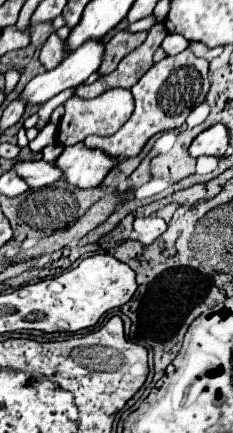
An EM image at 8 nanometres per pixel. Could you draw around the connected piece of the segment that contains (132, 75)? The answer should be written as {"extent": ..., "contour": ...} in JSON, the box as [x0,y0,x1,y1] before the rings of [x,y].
{"extent":[75,24,167,98],"contour":[[[163,24],[153,26],[149,30],[147,40],[139,48],[135,48],[131,54],[127,54],[115,72],[101,76],[93,84],[77,86],[75,88],[77,98],[97,98],[111,88],[131,88],[133,84],[137,84],[137,80],[153,66],[153,54],[161,46],[165,36],[167,36],[167,32],[165,32]]]}

